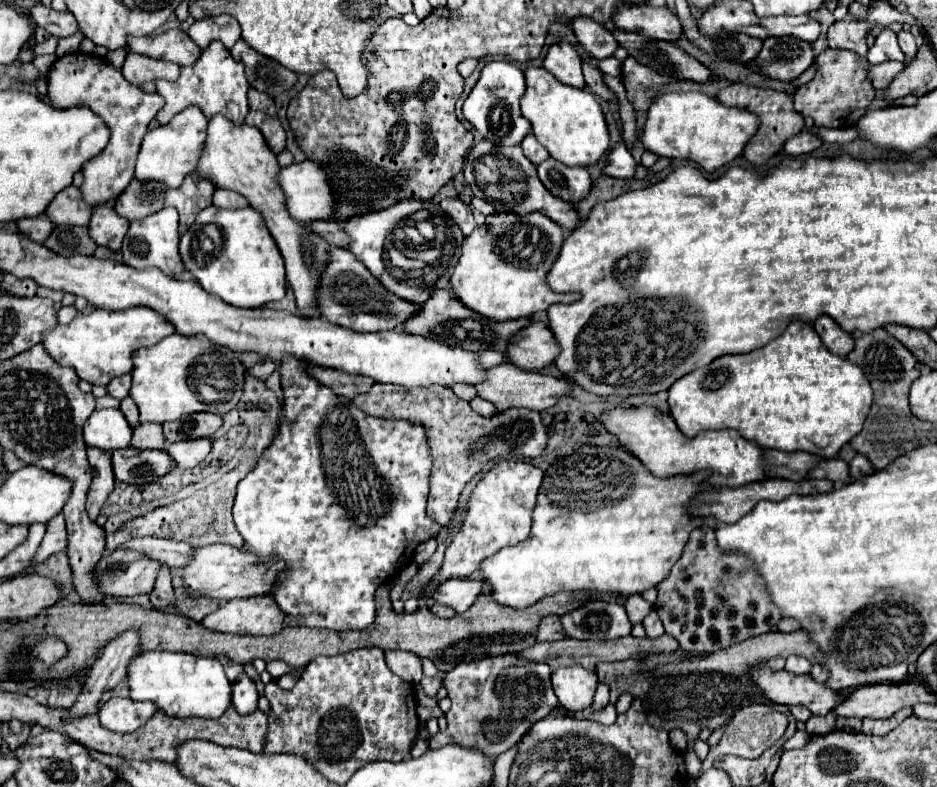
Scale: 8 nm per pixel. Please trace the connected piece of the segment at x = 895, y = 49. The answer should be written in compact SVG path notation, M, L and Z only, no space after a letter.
M884 28L878 36L874 46L868 50L868 62L870 64L880 64L886 60L904 60L904 52L900 50L898 42L896 42L896 34L888 28Z

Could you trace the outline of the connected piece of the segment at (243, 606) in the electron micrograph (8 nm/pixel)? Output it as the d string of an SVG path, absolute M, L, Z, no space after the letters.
M272 596L234 598L208 614L202 624L218 632L244 632L252 636L278 634L284 628L286 614Z

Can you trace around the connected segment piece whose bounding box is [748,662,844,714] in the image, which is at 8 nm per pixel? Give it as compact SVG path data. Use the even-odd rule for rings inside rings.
M766 662L756 664L750 668L750 678L752 682L766 694L766 698L774 704L786 704L786 706L794 706L794 704L802 704L806 706L812 714L828 714L830 710L834 710L840 702L844 702L844 696L834 692L830 686L826 684L816 684L814 678L810 674L792 674L788 670L772 670Z

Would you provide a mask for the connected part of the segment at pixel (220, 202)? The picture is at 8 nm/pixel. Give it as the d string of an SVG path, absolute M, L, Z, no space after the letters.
M216 188L214 196L212 196L212 204L218 208L232 208L232 210L248 206L244 196L240 196L238 192L232 192L232 190L224 190L224 188Z

